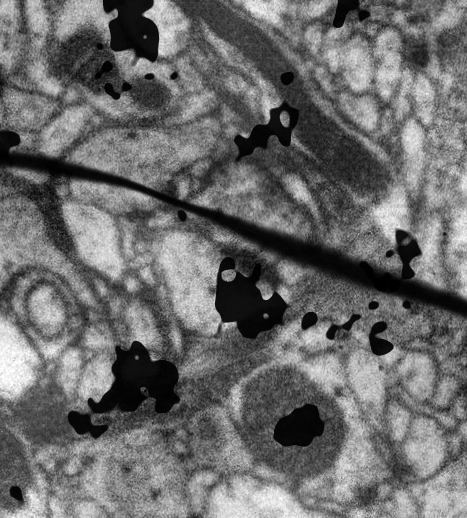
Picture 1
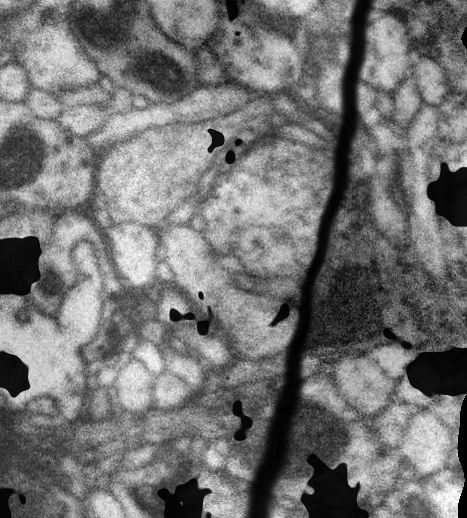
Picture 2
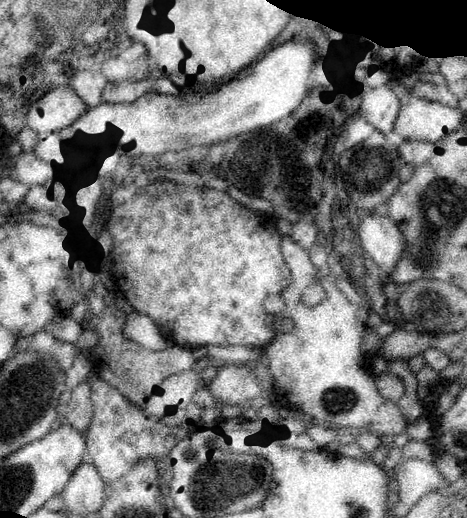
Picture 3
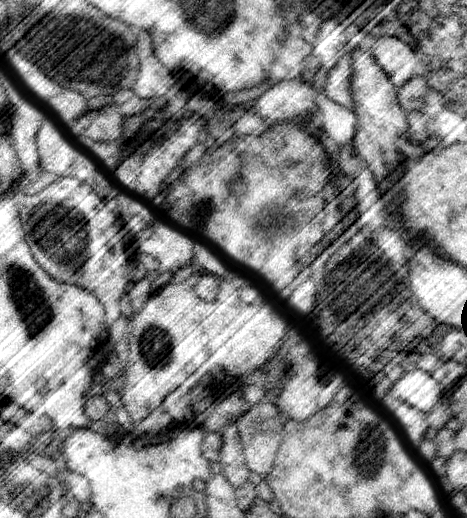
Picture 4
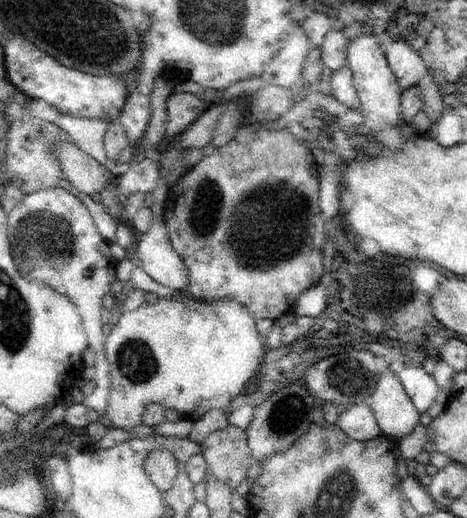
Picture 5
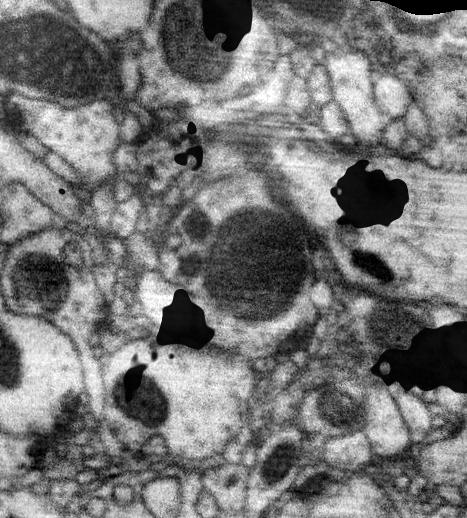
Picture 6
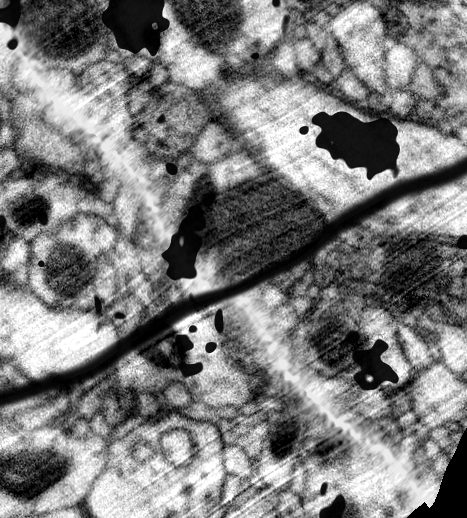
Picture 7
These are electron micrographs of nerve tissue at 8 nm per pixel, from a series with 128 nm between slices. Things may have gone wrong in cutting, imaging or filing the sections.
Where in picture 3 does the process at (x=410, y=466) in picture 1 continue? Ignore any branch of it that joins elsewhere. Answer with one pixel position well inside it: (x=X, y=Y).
(x=419, y=118)

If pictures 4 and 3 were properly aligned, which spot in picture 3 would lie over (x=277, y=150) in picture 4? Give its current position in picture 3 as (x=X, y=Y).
(x=133, y=234)

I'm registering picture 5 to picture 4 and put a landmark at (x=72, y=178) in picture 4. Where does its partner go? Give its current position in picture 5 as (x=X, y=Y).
(x=55, y=190)

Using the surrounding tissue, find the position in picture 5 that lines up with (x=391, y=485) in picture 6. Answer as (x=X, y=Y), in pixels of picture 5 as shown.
(x=393, y=454)

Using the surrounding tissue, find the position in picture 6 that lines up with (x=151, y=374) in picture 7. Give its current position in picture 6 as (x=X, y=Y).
(x=140, y=428)

